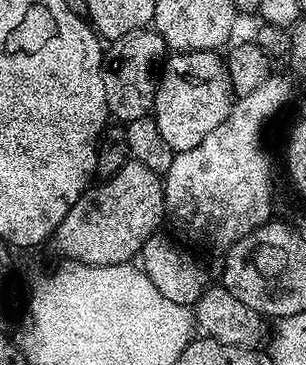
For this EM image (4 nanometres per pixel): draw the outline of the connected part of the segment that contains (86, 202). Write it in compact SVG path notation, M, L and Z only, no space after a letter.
M129 158L118 169L114 181L104 181L96 192L85 193L72 206L70 213L60 222L60 247L69 260L89 263L95 267L109 267L132 263L141 254L143 246L166 219L164 185L161 176Z

